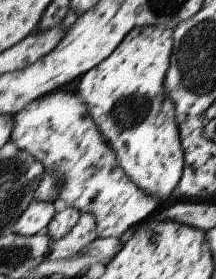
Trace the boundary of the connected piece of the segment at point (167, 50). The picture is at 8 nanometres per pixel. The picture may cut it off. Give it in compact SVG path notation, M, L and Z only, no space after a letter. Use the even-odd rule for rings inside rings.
M144 26L130 30L120 46L102 63L98 63L78 83L78 94L86 103L89 114L115 151L125 174L147 194L155 195L162 203L173 193L183 174L184 156L179 125L175 119L175 103L167 97L164 80L170 67L173 30L162 26Z

